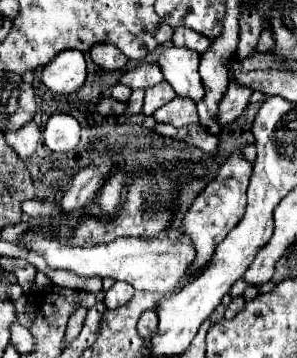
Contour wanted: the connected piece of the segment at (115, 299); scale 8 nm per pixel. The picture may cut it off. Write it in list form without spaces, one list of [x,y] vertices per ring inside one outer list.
[[[114,282],[114,286],[106,292],[106,298],[104,298],[104,304],[110,308],[110,310],[116,310],[118,306],[124,306],[134,294],[134,288],[126,282]]]

